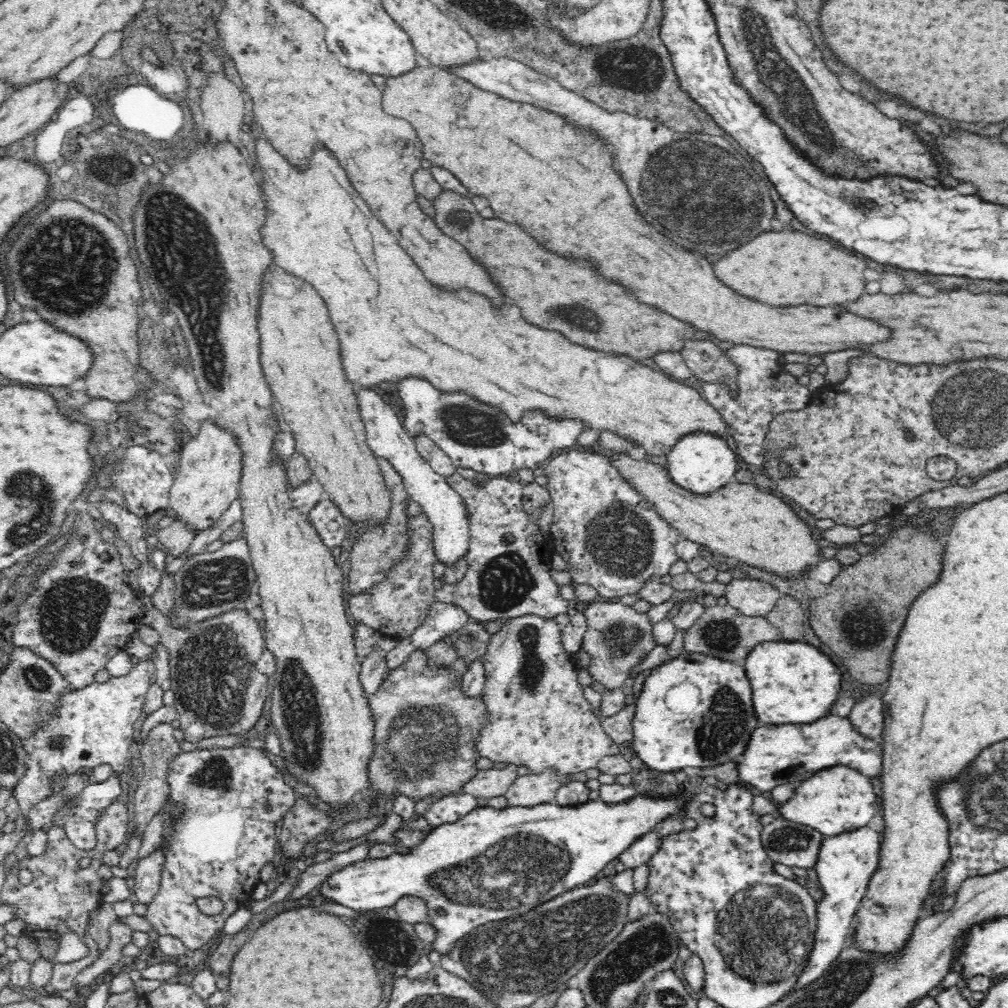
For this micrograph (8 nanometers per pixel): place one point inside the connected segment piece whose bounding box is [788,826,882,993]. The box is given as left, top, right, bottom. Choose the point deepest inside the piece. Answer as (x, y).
(846, 863)

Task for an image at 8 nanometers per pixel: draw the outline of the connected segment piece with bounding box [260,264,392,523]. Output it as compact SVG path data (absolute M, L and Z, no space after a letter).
M272 264L268 270L268 288L264 288L264 304L260 306L261 364L274 399L280 404L282 418L286 421L295 441L295 450L307 459L313 477L322 484L326 497L342 510L352 522L381 523L392 504L385 488L377 456L367 443L367 433L362 422L356 384L344 372L340 342L328 308L318 292L302 278L288 274L284 268Z

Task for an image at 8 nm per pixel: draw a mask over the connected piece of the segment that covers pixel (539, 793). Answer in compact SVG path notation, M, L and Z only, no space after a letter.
M550 768L540 774L517 776L505 792L508 807L532 807L554 802L555 790L564 783Z

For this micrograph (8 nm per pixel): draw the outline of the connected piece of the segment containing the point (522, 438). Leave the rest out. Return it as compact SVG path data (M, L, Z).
M406 376L398 380L398 398L404 406L402 427L408 435L427 436L434 441L458 468L470 468L495 478L530 468L539 472L538 464L548 460L561 449L574 446L584 432L584 420L552 418L540 408L526 410L518 422L512 422L508 414L488 402L480 402L470 394L440 394L434 384L418 376Z

